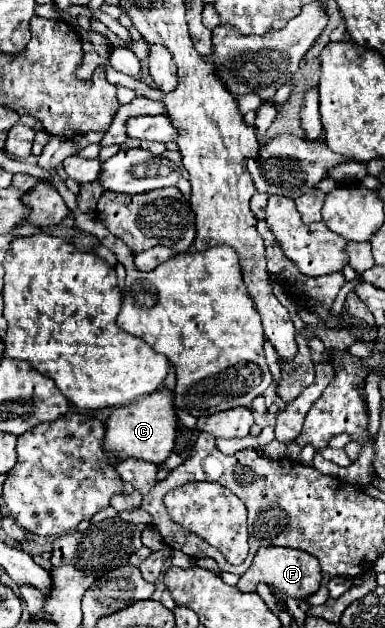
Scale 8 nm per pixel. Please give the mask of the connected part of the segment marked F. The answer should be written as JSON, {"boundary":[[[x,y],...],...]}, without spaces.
{"boundary":[[[261,548],[257,550],[251,568],[239,578],[237,588],[243,592],[255,592],[257,584],[267,584],[273,586],[275,598],[277,600],[287,600],[287,598],[309,598],[315,594],[321,586],[321,568],[317,558],[303,550],[293,550],[293,548]]]}

